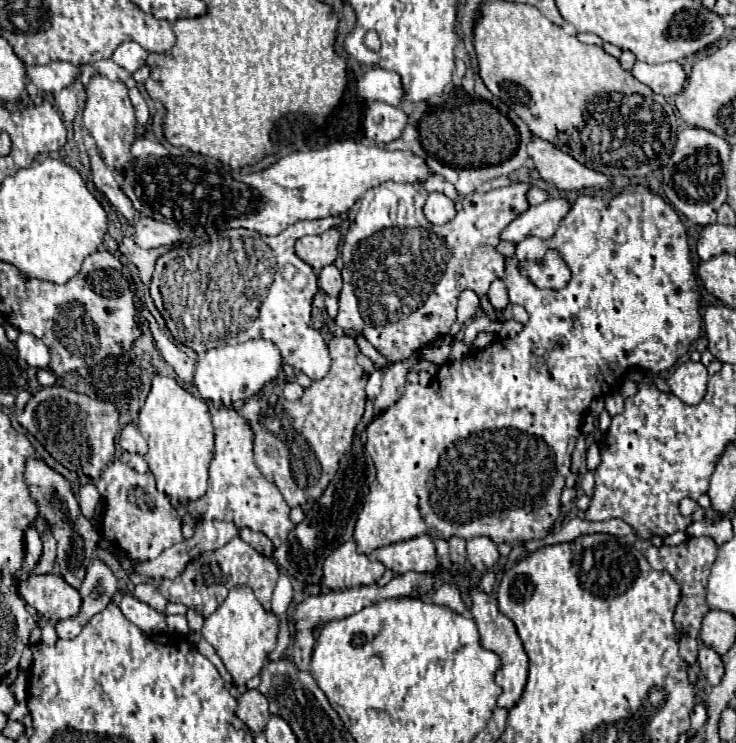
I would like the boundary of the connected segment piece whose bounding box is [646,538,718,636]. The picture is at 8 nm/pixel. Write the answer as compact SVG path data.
M688 538L688 542L684 542L680 546L662 546L662 548L650 546L646 550L646 558L648 558L650 566L654 570L668 572L680 584L682 594L680 594L680 602L676 606L674 622L676 622L680 632L686 632L690 636L698 636L700 622L710 610L706 604L706 586L708 586L710 568L712 568L714 558L716 558L716 550L718 550L718 546L710 538Z

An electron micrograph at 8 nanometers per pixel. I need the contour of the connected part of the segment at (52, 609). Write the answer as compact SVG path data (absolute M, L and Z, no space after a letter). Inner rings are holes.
M30 574L26 580L16 582L16 588L26 604L52 622L78 614L82 604L78 590L56 574Z

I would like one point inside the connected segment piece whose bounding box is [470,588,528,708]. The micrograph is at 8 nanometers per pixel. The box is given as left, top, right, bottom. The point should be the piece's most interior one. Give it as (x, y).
(497, 634)

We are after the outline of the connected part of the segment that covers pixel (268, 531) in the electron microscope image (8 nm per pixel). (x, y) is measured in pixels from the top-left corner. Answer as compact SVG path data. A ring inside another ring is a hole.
M220 408L212 416L214 434L216 434L216 452L210 464L210 486L208 492L188 504L188 512L194 518L210 518L210 520L226 520L234 522L240 528L250 528L254 532L266 534L274 548L278 548L288 534L292 532L294 524L290 520L290 508L284 504L280 490L264 478L264 474L256 468L252 456L252 428L248 428L248 420L234 408Z

